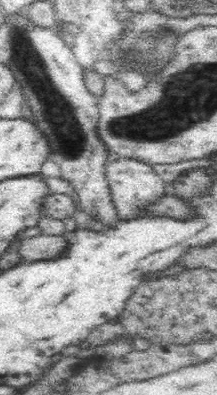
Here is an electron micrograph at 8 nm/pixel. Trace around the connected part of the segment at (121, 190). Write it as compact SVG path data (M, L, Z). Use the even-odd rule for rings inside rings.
M110 158L105 165L110 193L116 206L116 211L122 217L138 215L140 206L145 206L156 201L159 197L170 193L170 181L168 173L162 170L154 170L150 164L130 158Z

